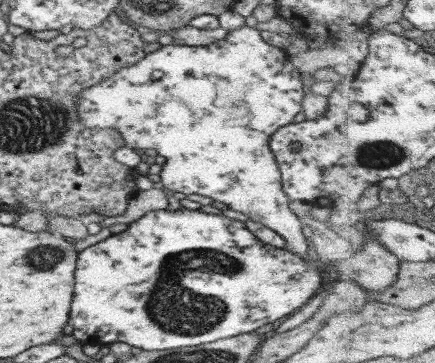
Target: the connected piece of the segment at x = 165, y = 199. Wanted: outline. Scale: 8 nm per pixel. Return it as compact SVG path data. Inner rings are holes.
M152 187L149 190L139 190L128 204L124 214L108 219L103 219L100 226L105 227L110 221L130 224L142 218L147 212L165 210L169 205L169 197L165 189Z

